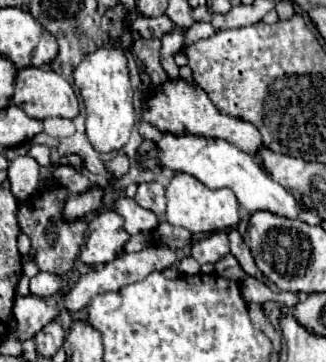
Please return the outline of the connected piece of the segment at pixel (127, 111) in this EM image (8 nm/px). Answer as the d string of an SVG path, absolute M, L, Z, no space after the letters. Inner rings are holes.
M111 42L109 48L99 48L97 52L83 58L75 70L75 86L83 96L87 110L87 136L97 152L119 152L135 126L135 108L133 108L133 88L129 82L127 58L121 42Z

